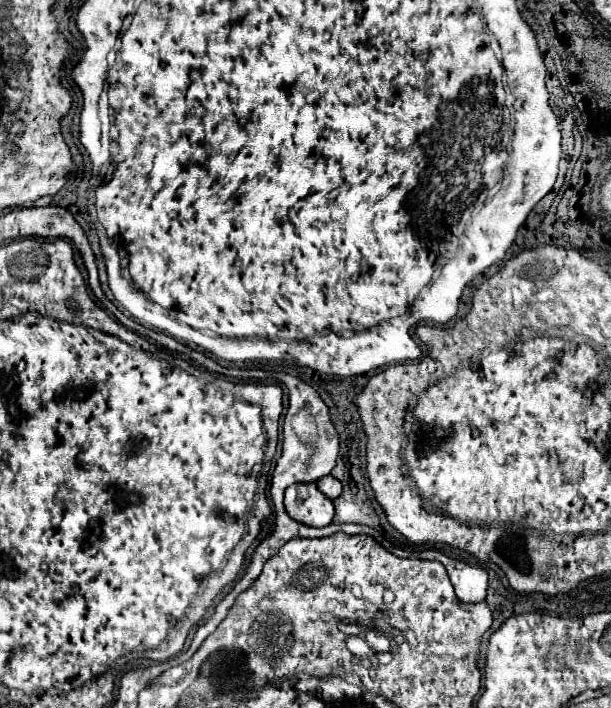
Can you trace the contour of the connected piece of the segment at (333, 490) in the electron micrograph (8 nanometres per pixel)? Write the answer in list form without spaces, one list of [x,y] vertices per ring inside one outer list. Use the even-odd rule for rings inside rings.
[[[325,476],[323,480],[317,482],[317,488],[329,498],[329,500],[337,500],[341,496],[341,482],[333,476]]]

